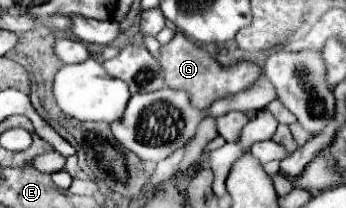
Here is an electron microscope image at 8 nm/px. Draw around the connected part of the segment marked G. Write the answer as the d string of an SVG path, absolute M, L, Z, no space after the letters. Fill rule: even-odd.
M179 32L175 34L175 38L169 44L161 46L159 62L165 70L167 86L175 88L175 90L185 90L189 94L191 104L199 110L209 108L215 100L219 100L223 96L231 96L231 94L249 90L263 74L259 64L247 62L247 60L239 60L229 66L223 66L205 48L197 46L193 40L189 40L185 34L179 34Z

